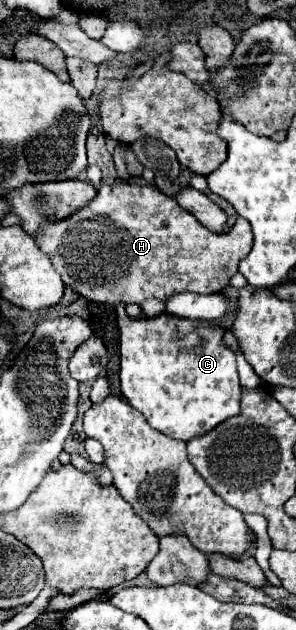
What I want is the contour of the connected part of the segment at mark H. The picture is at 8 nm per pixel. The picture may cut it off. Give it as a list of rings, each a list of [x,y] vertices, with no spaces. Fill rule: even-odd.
[[[104,184],[96,198],[90,200],[84,208],[78,208],[76,212],[72,212],[70,216],[66,216],[64,220],[46,220],[40,228],[38,228],[38,234],[36,234],[36,244],[40,246],[40,250],[44,254],[48,254],[48,258],[52,260],[56,272],[62,276],[64,284],[68,288],[72,288],[76,294],[84,296],[86,300],[90,302],[98,302],[98,304],[108,304],[108,306],[118,306],[118,304],[140,304],[142,308],[142,314],[148,316],[148,318],[154,318],[158,314],[164,312],[166,308],[166,300],[168,296],[174,296],[178,292],[184,292],[184,290],[196,290],[198,294],[216,294],[220,290],[224,290],[228,284],[230,284],[230,278],[238,272],[238,264],[242,258],[248,256],[250,248],[252,248],[252,230],[250,230],[250,224],[248,222],[242,222],[242,224],[234,224],[234,228],[228,232],[228,234],[216,234],[216,232],[210,232],[206,226],[202,226],[190,212],[184,212],[174,198],[162,194],[158,188],[152,188],[152,186],[140,186],[140,184]]]

